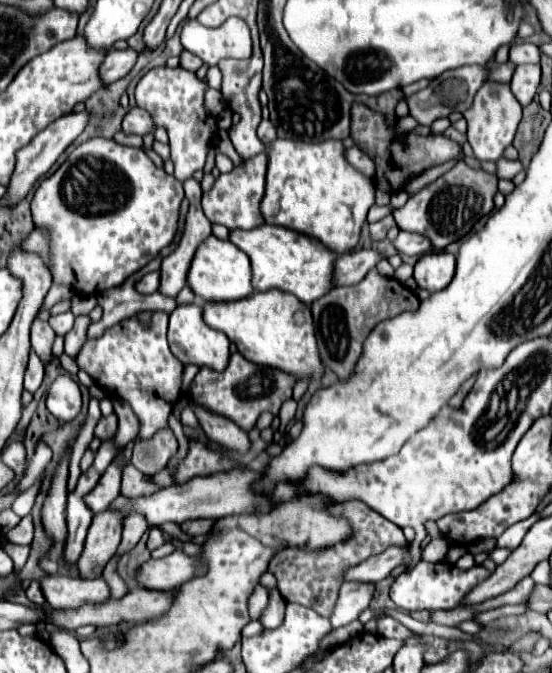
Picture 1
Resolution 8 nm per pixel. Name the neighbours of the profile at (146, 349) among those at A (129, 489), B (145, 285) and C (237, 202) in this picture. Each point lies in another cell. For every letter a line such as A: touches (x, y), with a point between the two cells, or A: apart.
A: touches (121, 477)
B: apart
C: apart

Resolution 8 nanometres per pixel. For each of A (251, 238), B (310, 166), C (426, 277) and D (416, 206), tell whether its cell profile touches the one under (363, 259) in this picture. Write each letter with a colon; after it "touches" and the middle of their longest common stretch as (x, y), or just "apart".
A: touches (335, 270)
B: touches (349, 251)
C: apart
D: apart

